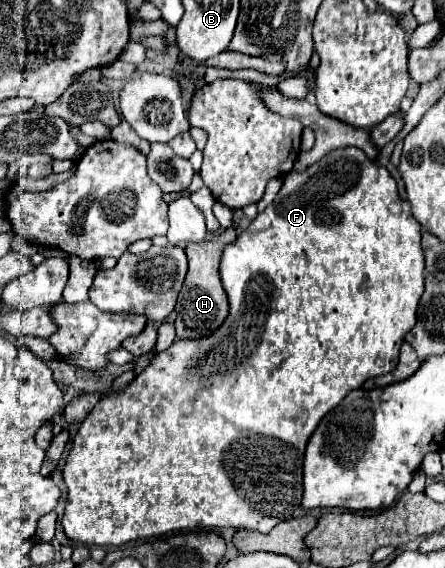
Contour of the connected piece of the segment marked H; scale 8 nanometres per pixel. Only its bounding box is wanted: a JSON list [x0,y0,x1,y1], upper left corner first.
[175,225,235,339]

